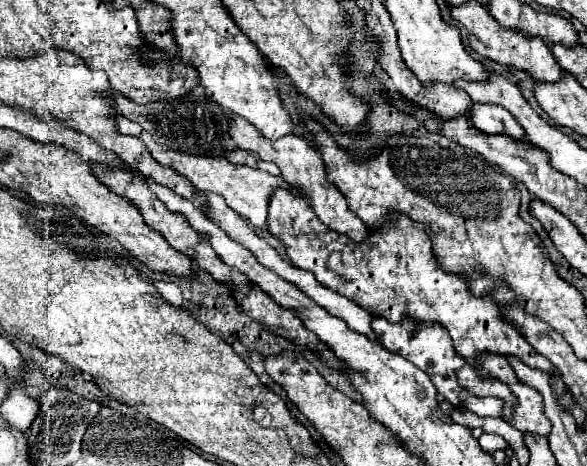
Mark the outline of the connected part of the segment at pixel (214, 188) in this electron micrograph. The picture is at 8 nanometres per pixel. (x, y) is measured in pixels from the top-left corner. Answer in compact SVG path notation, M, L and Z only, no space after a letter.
M149 136L143 138L149 148L149 152L153 154L153 158L163 164L173 168L175 172L183 174L193 186L197 186L199 190L209 190L209 192L217 192L225 198L227 206L231 210L235 210L237 214L241 214L243 218L247 218L255 228L265 228L265 220L267 220L267 202L271 192L277 186L287 186L287 182L281 176L273 176L269 172L261 172L261 170L251 170L249 166L233 166L227 158L223 156L193 156L193 154L185 154L185 152L177 152L177 150L169 150L165 146L159 146L157 142L153 142Z

